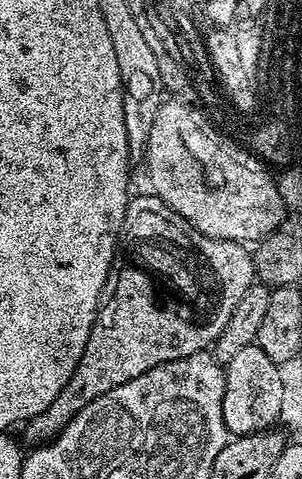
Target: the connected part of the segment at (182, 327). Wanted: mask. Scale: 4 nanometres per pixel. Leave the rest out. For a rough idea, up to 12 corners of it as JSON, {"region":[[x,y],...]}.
{"region":[[127,203],[85,352],[26,423],[206,351],[256,281],[242,242]]}

